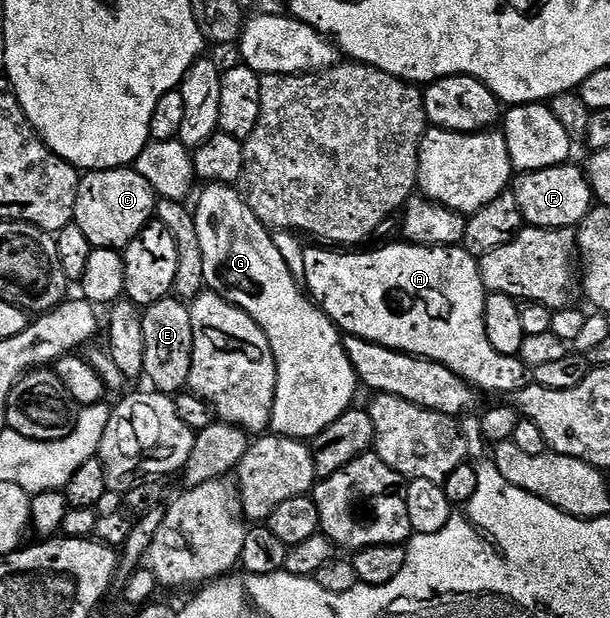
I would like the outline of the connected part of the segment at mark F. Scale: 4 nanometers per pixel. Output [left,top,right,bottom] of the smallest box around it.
[512,162,592,229]

